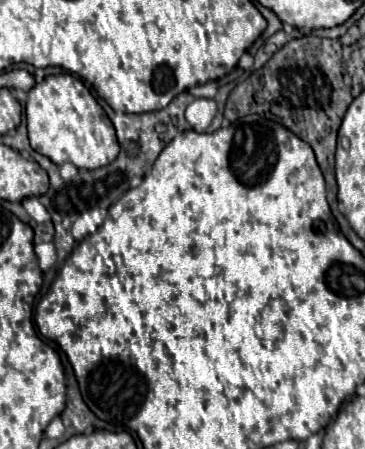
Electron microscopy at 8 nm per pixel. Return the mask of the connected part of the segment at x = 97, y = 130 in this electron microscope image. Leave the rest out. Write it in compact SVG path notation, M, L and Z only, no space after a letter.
M50 75L34 85L26 99L26 119L32 149L56 165L74 163L78 169L100 169L118 157L120 145L112 121L76 75Z

